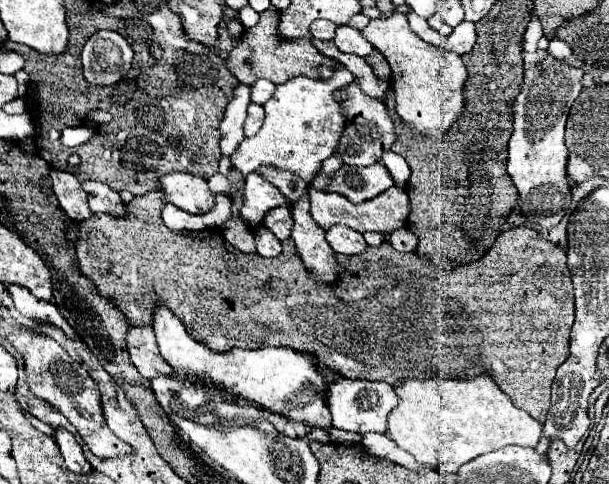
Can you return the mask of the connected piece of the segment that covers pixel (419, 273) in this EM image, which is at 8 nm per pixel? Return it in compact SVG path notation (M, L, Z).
M159 191L135 197L129 207L127 207L127 217L111 217L105 213L97 213L91 219L79 223L81 227L81 237L75 245L77 251L77 259L79 259L79 269L85 277L89 277L95 287L97 293L103 299L113 301L115 307L119 307L119 311L127 317L129 325L133 327L145 327L145 325L153 325L153 313L159 305L169 307L179 321L185 325L187 333L207 345L211 351L223 353L229 351L233 347L241 347L241 349L259 349L259 347L291 347L295 351L301 353L309 353L315 355L315 359L323 365L327 365L329 369L337 371L343 377L351 377L351 379L371 379L371 381L385 381L389 385L399 383L399 379L403 377L419 377L419 379L429 379L429 377L455 377L455 379L469 379L475 377L479 373L489 373L499 387L511 397L511 401L525 409L531 417L535 417L539 423L545 423L547 411L549 411L549 397L551 397L551 383L555 379L555 371L561 363L567 361L569 357L569 331L571 325L575 321L575 301L573 301L573 283L571 283L571 275L567 269L567 253L563 247L547 241L541 233L537 233L531 227L517 227L517 229L509 229L503 231L495 243L495 247L479 261L471 263L471 265L459 265L449 273L439 271L437 267L433 267L431 261L419 257L417 253L399 253L395 251L389 243L381 243L379 247L367 247L361 255L339 255L339 263L343 263L343 267L347 267L347 279L343 279L343 283L339 287L319 287L319 283L315 283L309 275L307 269L303 267L303 263L299 263L299 255L295 251L295 243L291 243L291 239L283 241L283 251L279 257L275 259L265 259L261 255L255 255L253 259L249 259L247 255L243 255L241 251L237 251L235 247L231 247L223 235L221 229L209 229L209 231L201 231L201 233L189 233L189 231L169 231L163 225L161 219L161 209L163 209L163 201L159 201Z

